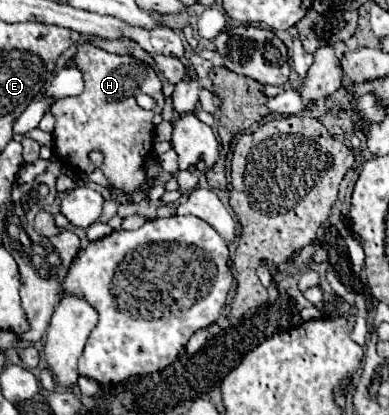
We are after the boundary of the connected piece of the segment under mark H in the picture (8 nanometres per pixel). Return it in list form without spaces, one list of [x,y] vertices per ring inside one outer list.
[[[84,42],[76,48],[74,56],[68,58],[64,62],[64,66],[74,66],[82,72],[84,76],[84,90],[78,96],[72,98],[58,98],[52,102],[50,112],[56,118],[56,128],[54,128],[54,154],[74,172],[94,172],[94,162],[90,160],[90,152],[98,150],[104,156],[104,164],[102,164],[102,172],[108,178],[108,182],[114,188],[120,188],[128,194],[138,194],[148,190],[148,176],[146,176],[146,168],[144,162],[148,158],[148,154],[152,152],[154,146],[154,124],[152,118],[156,112],[148,112],[142,110],[134,96],[136,92],[144,92],[148,96],[152,96],[156,100],[156,108],[164,108],[164,96],[162,96],[162,82],[156,76],[152,66],[146,66],[142,62],[138,62],[132,56],[118,56],[118,54],[110,54],[104,52],[96,46],[92,46],[90,42]]]

